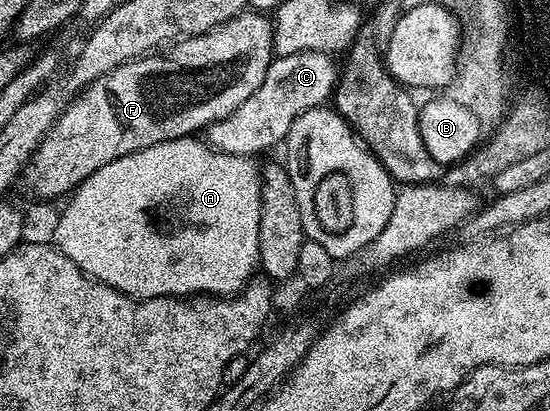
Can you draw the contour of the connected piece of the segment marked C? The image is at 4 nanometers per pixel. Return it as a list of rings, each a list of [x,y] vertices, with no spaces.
[[[304,51],[291,55],[277,55],[255,93],[239,105],[225,119],[204,128],[203,139],[215,151],[228,155],[257,157],[268,147],[284,144],[291,125],[307,109],[315,109],[330,102],[337,85],[339,63],[328,51]]]

